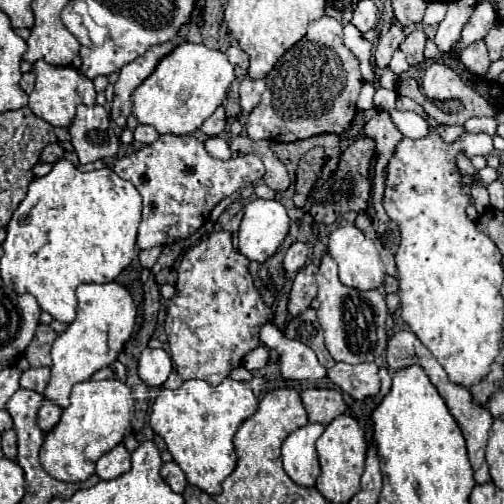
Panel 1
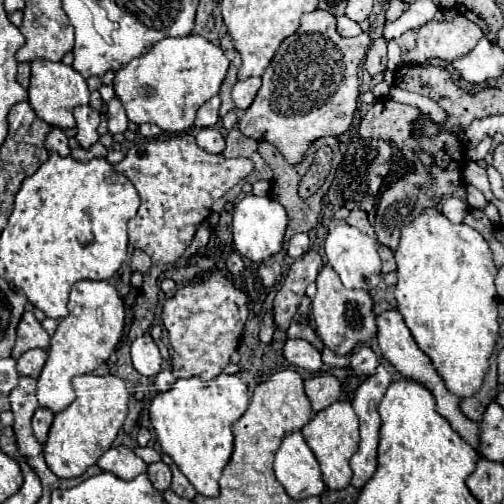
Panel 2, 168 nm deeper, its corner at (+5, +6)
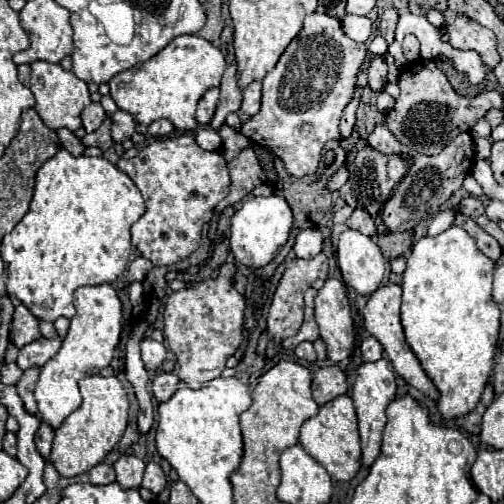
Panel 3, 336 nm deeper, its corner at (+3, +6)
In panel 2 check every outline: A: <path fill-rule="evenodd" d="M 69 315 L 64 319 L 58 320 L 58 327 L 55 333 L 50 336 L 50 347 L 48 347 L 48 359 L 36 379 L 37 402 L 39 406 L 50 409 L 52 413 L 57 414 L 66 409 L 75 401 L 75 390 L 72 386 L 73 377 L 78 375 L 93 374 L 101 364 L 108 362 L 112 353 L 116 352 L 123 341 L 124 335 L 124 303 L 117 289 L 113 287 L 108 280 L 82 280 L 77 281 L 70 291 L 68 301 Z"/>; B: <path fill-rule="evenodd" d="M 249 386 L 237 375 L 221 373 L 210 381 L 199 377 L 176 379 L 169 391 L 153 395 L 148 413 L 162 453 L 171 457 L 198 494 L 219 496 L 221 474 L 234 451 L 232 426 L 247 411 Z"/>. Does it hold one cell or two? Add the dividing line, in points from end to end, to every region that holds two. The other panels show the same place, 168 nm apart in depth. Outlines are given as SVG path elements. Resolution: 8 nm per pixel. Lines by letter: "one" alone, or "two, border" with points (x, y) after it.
A: one
B: one

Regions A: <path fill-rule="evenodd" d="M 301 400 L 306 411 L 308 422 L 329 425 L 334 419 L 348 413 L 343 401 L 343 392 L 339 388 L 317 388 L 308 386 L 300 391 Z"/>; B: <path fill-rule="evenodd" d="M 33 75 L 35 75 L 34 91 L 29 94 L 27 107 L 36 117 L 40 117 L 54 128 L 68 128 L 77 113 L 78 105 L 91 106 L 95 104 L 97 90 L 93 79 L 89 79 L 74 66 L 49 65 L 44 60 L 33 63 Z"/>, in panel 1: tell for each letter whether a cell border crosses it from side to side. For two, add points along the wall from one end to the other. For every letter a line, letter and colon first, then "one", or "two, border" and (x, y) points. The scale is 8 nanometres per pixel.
A: one
B: one

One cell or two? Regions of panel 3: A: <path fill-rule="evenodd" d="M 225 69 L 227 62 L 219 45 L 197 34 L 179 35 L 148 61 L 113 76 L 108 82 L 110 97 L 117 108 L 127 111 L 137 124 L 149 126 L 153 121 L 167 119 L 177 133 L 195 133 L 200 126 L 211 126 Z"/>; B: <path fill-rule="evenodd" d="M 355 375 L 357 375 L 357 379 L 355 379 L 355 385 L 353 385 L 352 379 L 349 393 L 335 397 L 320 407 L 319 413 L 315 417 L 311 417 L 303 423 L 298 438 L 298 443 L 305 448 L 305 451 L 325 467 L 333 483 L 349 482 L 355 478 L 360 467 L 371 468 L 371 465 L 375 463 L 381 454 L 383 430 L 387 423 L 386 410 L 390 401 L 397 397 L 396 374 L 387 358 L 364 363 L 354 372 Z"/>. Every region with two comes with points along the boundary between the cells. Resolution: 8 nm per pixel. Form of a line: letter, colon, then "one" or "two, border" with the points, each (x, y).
A: two, border (219, 88), (216, 86), (211, 87), (198, 100), (195, 108), (195, 120), (199, 126)
B: two, border (349, 393), (357, 417), (360, 466)

